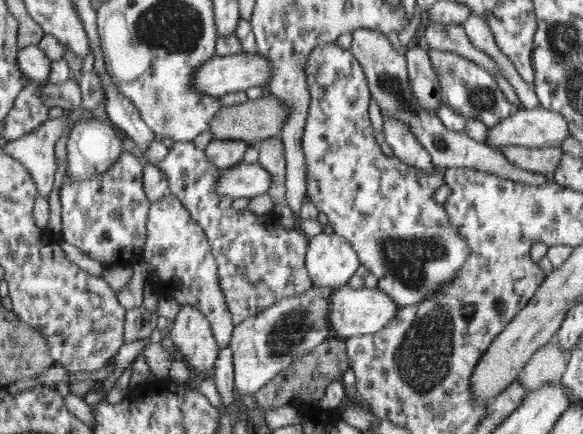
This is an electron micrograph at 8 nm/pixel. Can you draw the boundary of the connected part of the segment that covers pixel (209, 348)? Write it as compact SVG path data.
M179 306L171 339L183 354L192 372L213 372L218 341L212 336L210 322L196 306Z

